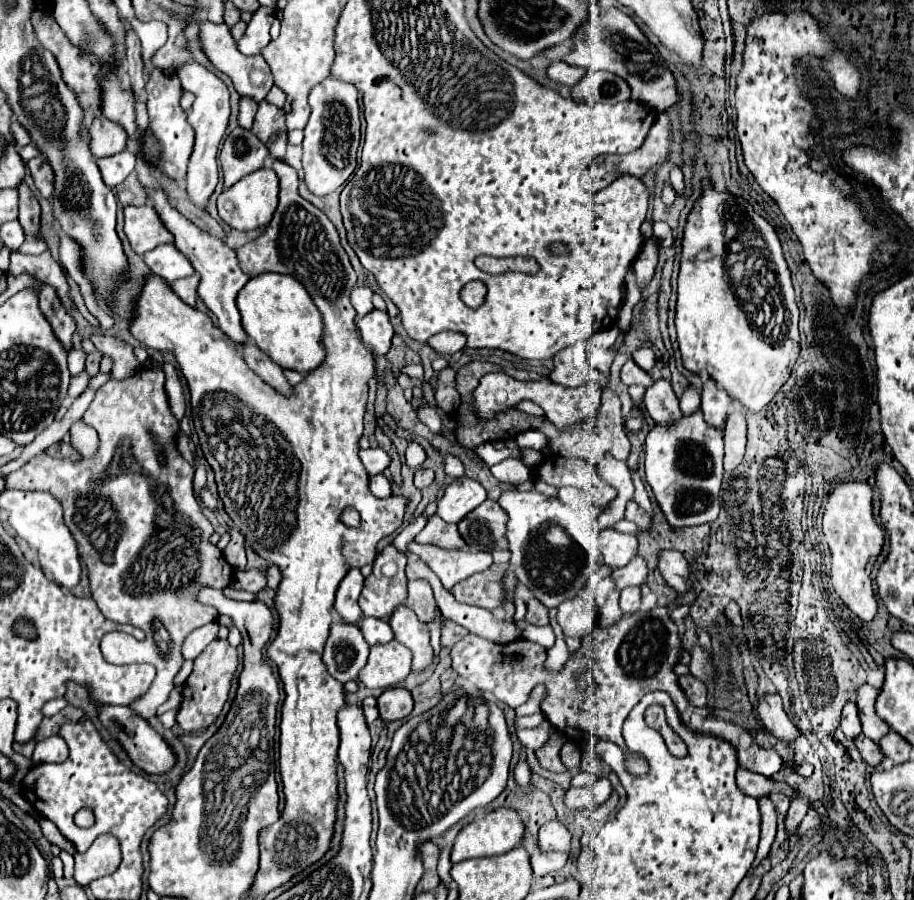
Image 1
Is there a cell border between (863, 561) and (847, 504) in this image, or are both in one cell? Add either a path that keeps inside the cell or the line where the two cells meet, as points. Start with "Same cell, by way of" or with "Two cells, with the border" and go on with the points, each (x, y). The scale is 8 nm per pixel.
Same cell, by way of (861, 532)

